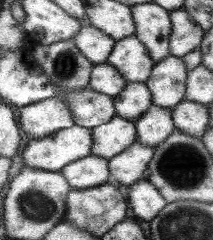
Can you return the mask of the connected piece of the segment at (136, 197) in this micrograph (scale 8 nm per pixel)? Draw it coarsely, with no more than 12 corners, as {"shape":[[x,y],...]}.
{"shape":[[146,179],[125,188],[138,221],[149,222],[167,204]]}

